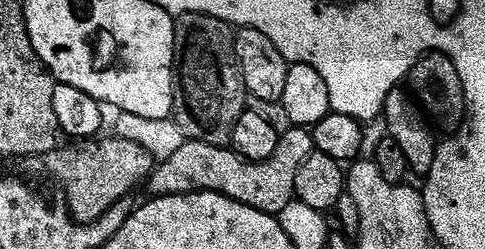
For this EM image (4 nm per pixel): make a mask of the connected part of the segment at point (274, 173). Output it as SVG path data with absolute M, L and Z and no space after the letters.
M292 127L289 131L285 131L277 143L277 151L273 151L273 155L264 161L245 161L230 147L213 147L209 143L186 140L172 157L156 164L145 182L145 189L148 189L151 197L168 197L182 193L216 193L225 195L237 203L245 203L245 207L253 207L262 213L277 215L285 211L285 207L289 207L291 201L296 200L297 171L301 171L301 163L305 163L305 159L309 159L309 155L314 152L316 147L312 130L307 127Z

